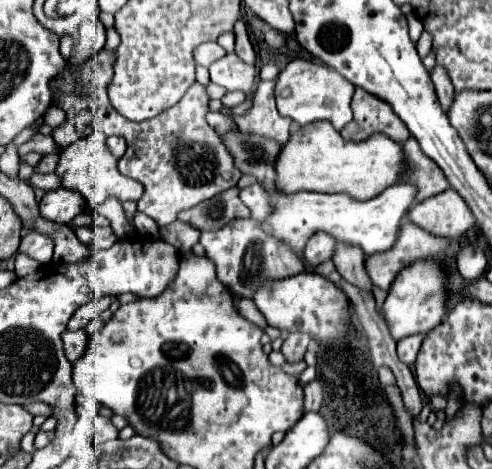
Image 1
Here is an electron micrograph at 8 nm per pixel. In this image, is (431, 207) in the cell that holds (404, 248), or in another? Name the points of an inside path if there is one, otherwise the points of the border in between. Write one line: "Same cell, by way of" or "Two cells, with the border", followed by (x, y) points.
Two cells, with the border (406, 218), (410, 222), (416, 224), (416, 226), (419, 226), (420, 228), (426, 230), (426, 232), (434, 234), (434, 236), (448, 237), (453, 241)

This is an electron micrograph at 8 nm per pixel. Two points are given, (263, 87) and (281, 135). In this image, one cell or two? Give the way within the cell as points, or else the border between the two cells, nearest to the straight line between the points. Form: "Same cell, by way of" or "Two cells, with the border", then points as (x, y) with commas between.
Same cell, by way of (271, 132)

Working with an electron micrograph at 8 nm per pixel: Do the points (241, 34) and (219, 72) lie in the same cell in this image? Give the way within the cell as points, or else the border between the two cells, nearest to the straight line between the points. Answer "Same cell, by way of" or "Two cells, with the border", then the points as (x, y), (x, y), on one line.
Two cells, with the border (235, 51), (235, 53), (246, 64), (256, 65)

